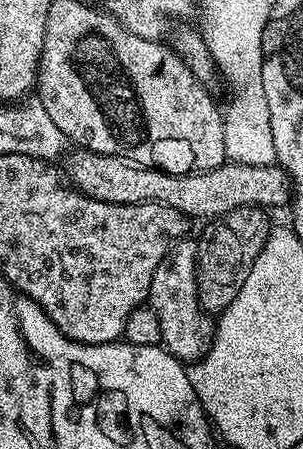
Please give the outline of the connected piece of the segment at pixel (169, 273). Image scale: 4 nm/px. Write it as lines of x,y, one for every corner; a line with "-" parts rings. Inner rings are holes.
175,240
170,252
156,267
148,294
148,308
156,311
156,319
160,319
161,344
183,363
193,363
203,357
214,339
215,322
198,301
197,249
193,240

